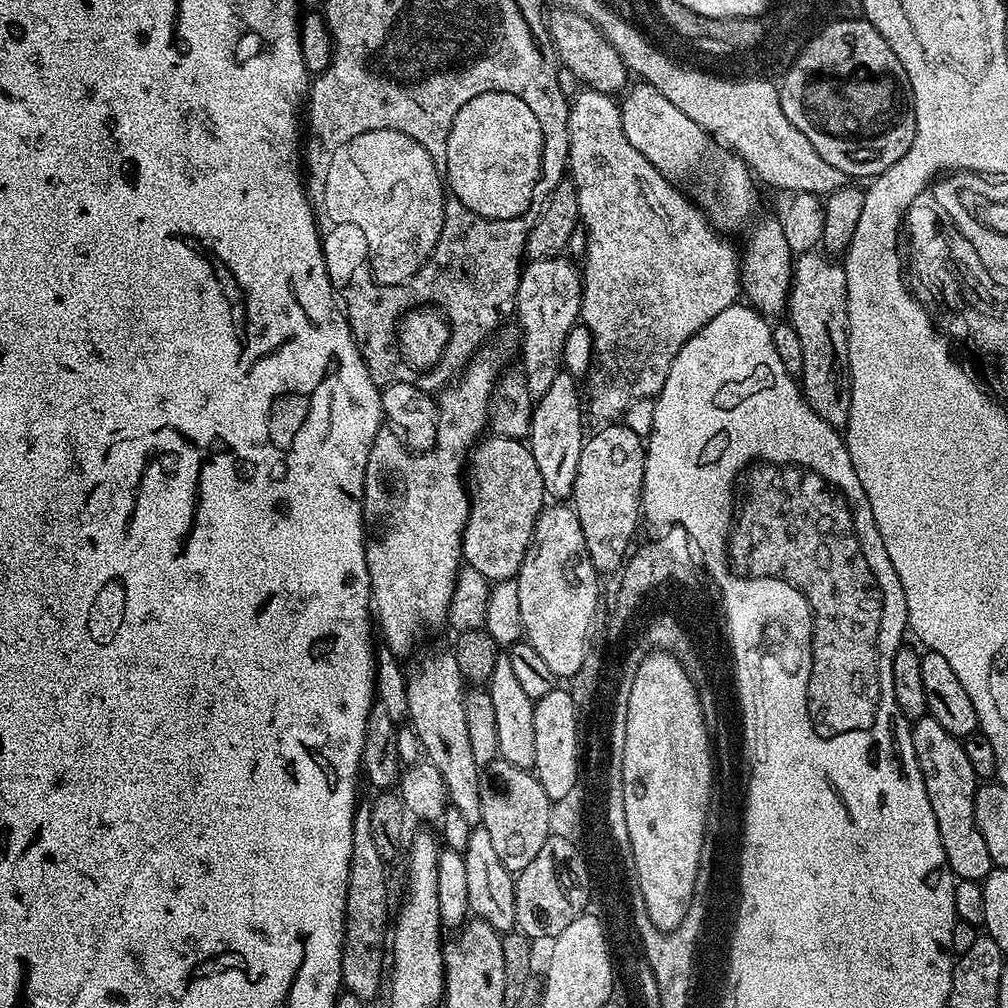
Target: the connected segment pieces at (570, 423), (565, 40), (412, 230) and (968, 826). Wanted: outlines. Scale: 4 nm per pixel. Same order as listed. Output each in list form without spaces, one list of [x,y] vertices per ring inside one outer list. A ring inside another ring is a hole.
[[[567,370],[560,371],[558,378],[554,378],[554,383],[546,390],[546,394],[542,394],[535,401],[532,425],[526,440],[534,454],[534,462],[538,462],[545,493],[556,502],[564,502],[571,497],[574,478],[578,478],[578,458],[582,454],[582,446],[586,439],[585,417],[582,415],[582,388],[576,384],[579,384],[577,377]]]
[[[553,7],[547,13],[546,23],[550,48],[555,59],[568,68],[570,74],[574,74],[576,81],[585,89],[609,94],[625,91],[630,80],[628,67],[622,62],[618,50],[614,50],[614,46],[606,42],[606,38],[596,29],[594,22],[590,22],[590,18],[577,12],[565,12],[563,8]]]
[[[374,132],[340,148],[334,164],[328,167],[328,212],[336,220],[356,221],[364,228],[364,235],[373,248],[374,270],[384,282],[402,280],[415,272],[443,230],[446,188],[436,164],[428,162],[428,157],[412,140],[400,134]]]
[[[924,716],[911,725],[914,754],[926,782],[926,794],[938,822],[938,834],[942,838],[942,850],[952,875],[957,880],[978,880],[983,882],[994,867],[990,850],[986,850],[986,841],[974,822],[974,794],[978,787],[978,778],[970,758],[966,758],[961,737],[950,734],[932,716]]]

